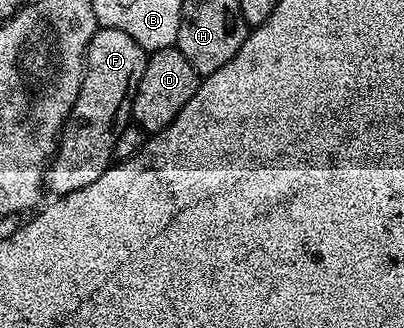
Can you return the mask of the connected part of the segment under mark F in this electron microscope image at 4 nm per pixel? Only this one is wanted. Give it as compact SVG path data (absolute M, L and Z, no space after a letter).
M99 27L95 32L92 42L88 42L86 72L82 75L80 92L58 141L56 155L46 166L44 188L47 193L54 192L50 194L55 197L67 196L72 190L80 190L80 186L88 186L88 182L96 182L96 178L100 178L100 174L104 174L104 170L110 167L114 160L116 138L120 138L120 134L132 120L132 102L136 86L140 86L140 78L144 75L147 55L139 44L132 42L132 38L124 34L124 30Z

